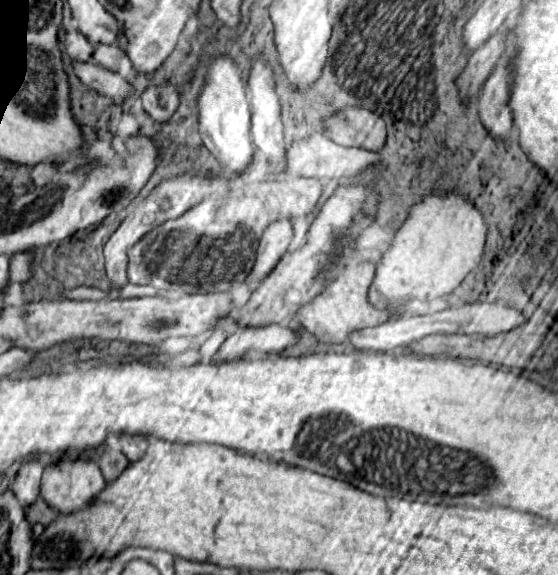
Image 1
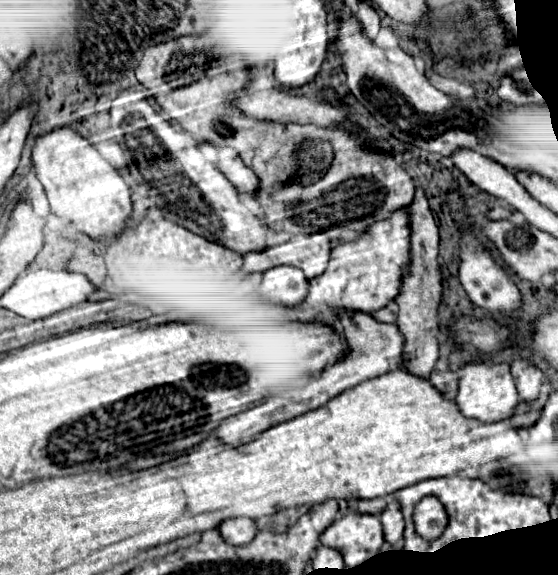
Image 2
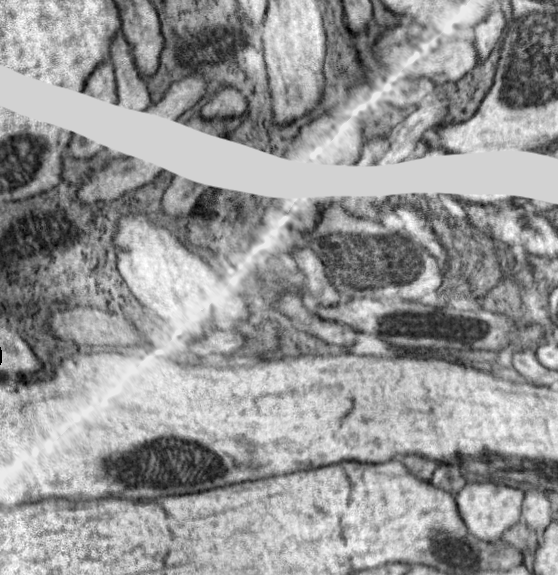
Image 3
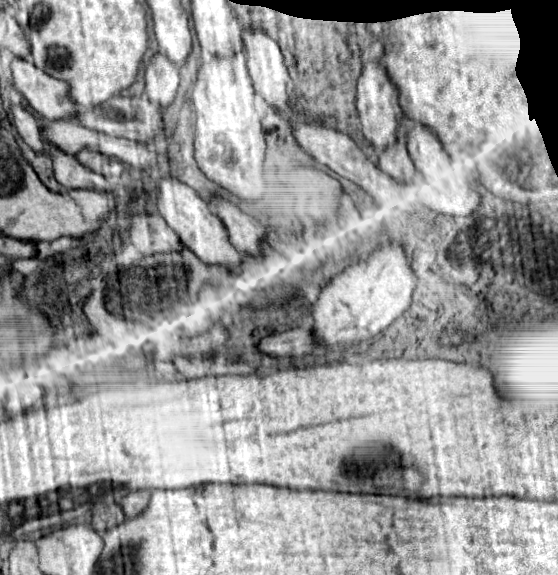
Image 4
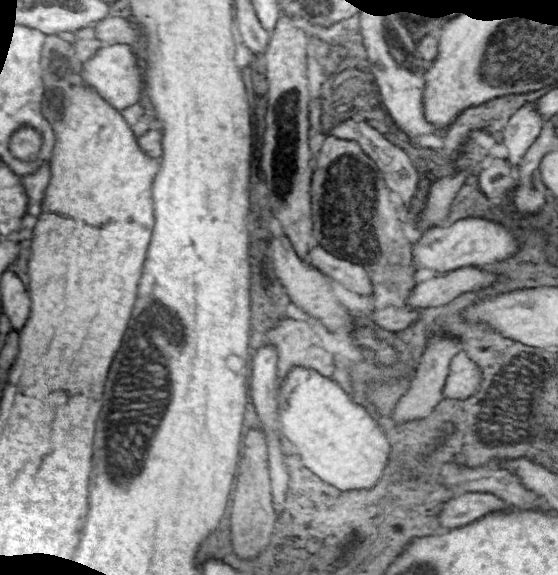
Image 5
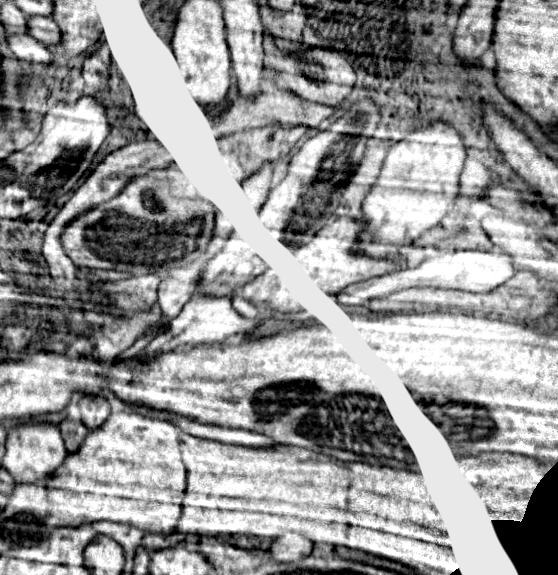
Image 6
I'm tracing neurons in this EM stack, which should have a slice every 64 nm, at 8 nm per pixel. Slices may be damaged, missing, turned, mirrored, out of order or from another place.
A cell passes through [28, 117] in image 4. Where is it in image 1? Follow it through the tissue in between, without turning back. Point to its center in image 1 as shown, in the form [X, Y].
[79, 49]

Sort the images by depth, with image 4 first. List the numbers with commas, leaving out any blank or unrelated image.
4, 3, 5, 1, 6, 2

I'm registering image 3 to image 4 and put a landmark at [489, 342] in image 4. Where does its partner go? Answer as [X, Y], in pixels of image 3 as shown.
[64, 334]

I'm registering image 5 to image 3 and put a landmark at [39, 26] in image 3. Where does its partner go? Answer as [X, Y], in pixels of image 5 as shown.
[517, 571]

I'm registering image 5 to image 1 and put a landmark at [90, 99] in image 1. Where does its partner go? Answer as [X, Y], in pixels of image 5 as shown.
[510, 105]

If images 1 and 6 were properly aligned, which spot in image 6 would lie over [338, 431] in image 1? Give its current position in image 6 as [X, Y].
[297, 401]

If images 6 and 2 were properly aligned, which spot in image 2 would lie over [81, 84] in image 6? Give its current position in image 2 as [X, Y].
[379, 40]

